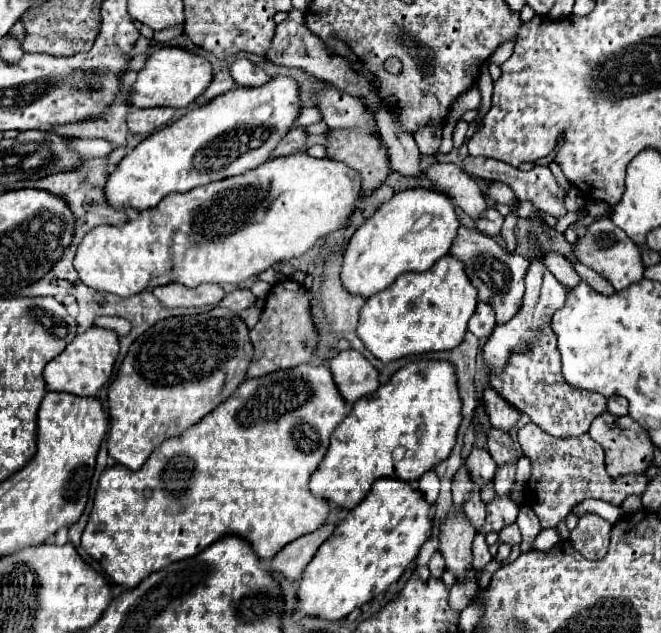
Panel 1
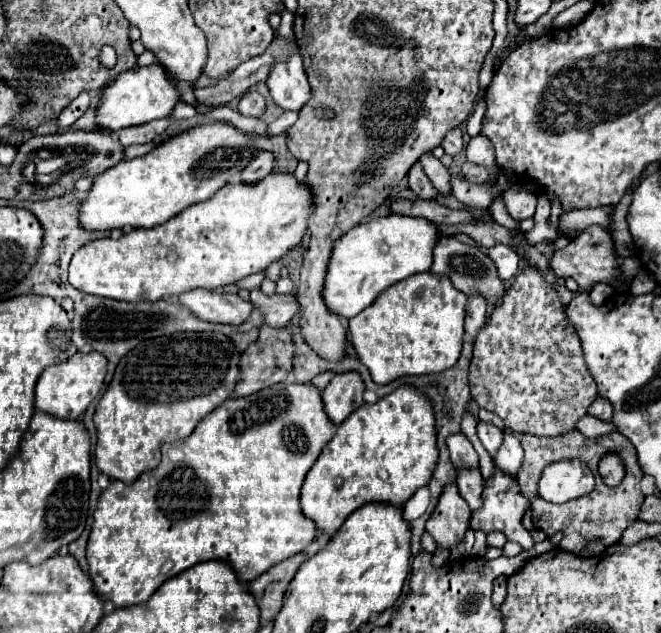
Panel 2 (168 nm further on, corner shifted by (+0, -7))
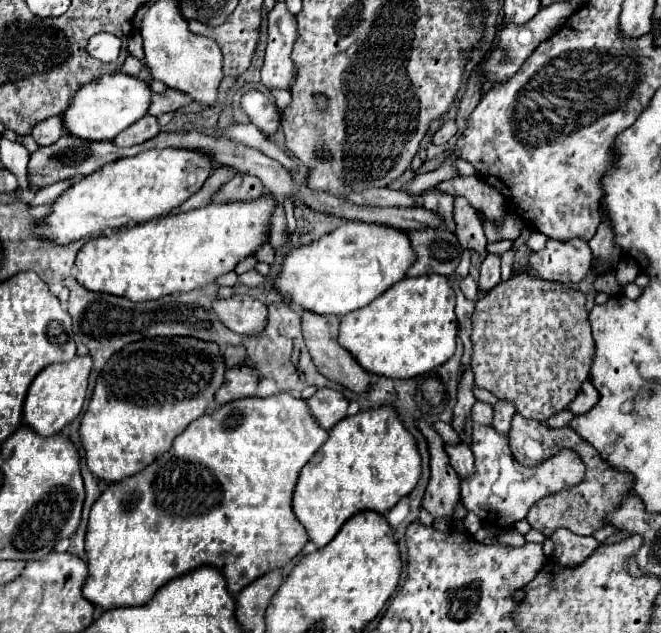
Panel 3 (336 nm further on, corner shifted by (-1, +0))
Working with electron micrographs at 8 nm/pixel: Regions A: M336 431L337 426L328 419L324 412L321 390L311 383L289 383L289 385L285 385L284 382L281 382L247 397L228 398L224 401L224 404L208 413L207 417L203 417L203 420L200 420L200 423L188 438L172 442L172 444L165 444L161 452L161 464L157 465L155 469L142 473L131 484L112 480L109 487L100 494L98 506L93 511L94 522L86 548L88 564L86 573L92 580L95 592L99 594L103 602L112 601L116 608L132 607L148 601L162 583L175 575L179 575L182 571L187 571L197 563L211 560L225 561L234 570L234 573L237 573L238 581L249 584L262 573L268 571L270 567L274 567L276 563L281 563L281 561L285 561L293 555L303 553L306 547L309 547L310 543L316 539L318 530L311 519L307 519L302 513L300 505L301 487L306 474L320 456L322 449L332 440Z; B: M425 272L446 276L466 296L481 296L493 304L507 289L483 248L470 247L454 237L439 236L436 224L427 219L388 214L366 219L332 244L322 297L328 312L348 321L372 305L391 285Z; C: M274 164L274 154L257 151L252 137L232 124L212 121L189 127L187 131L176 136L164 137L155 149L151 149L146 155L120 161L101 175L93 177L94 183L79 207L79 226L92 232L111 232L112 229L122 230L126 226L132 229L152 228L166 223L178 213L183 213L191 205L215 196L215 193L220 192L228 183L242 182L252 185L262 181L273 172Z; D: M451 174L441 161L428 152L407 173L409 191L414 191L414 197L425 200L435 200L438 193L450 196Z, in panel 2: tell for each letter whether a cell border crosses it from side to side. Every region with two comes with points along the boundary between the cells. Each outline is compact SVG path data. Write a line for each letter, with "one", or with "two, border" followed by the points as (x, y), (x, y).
A: one
B: two, border (438, 235), (433, 245), (429, 271)
C: two, border (256, 150), (253, 153), (252, 159), (239, 174), (239, 181)
D: two, border (419, 161), (423, 172), (438, 192)

